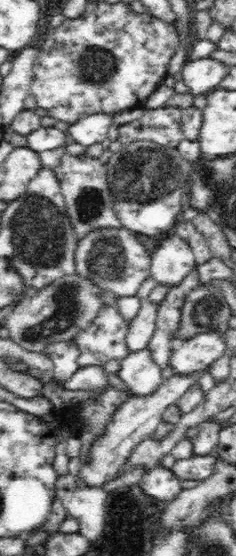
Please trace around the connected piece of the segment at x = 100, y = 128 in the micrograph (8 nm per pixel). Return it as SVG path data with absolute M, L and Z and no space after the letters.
M102 111L82 117L74 124L70 124L68 130L69 140L76 140L82 145L92 145L102 142L107 138L109 127L113 124L114 113Z

